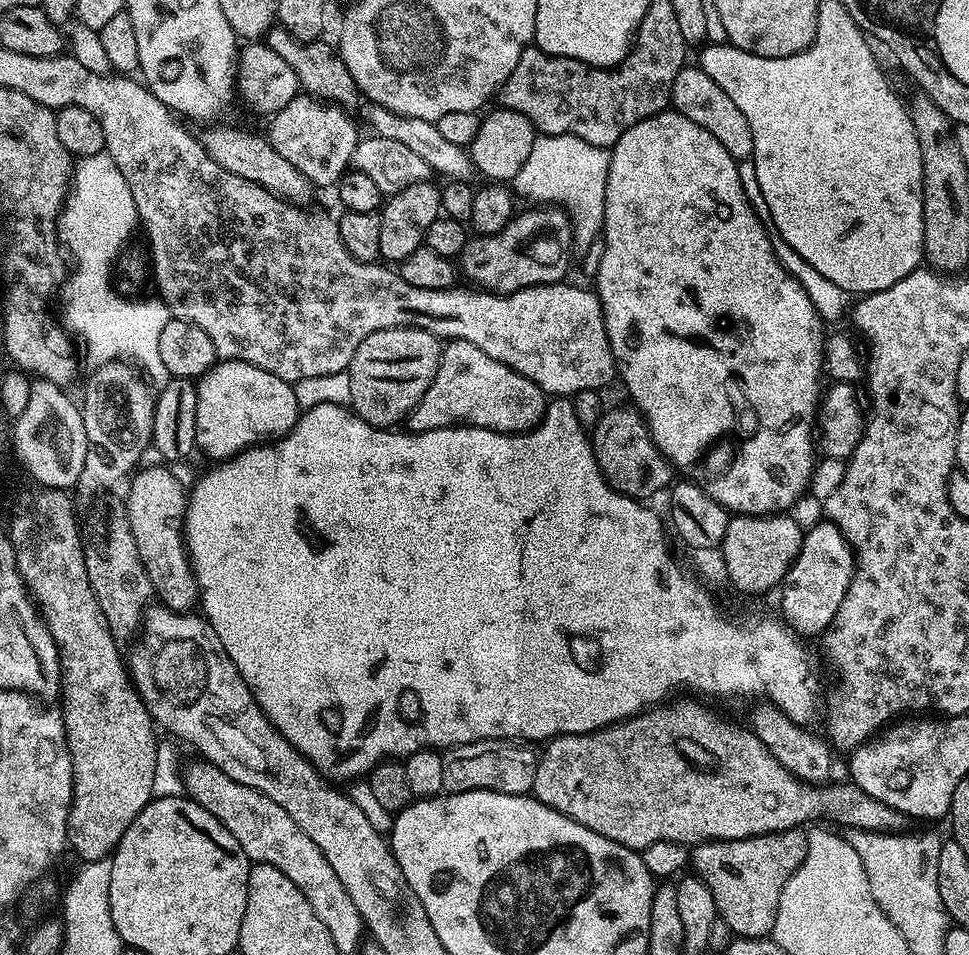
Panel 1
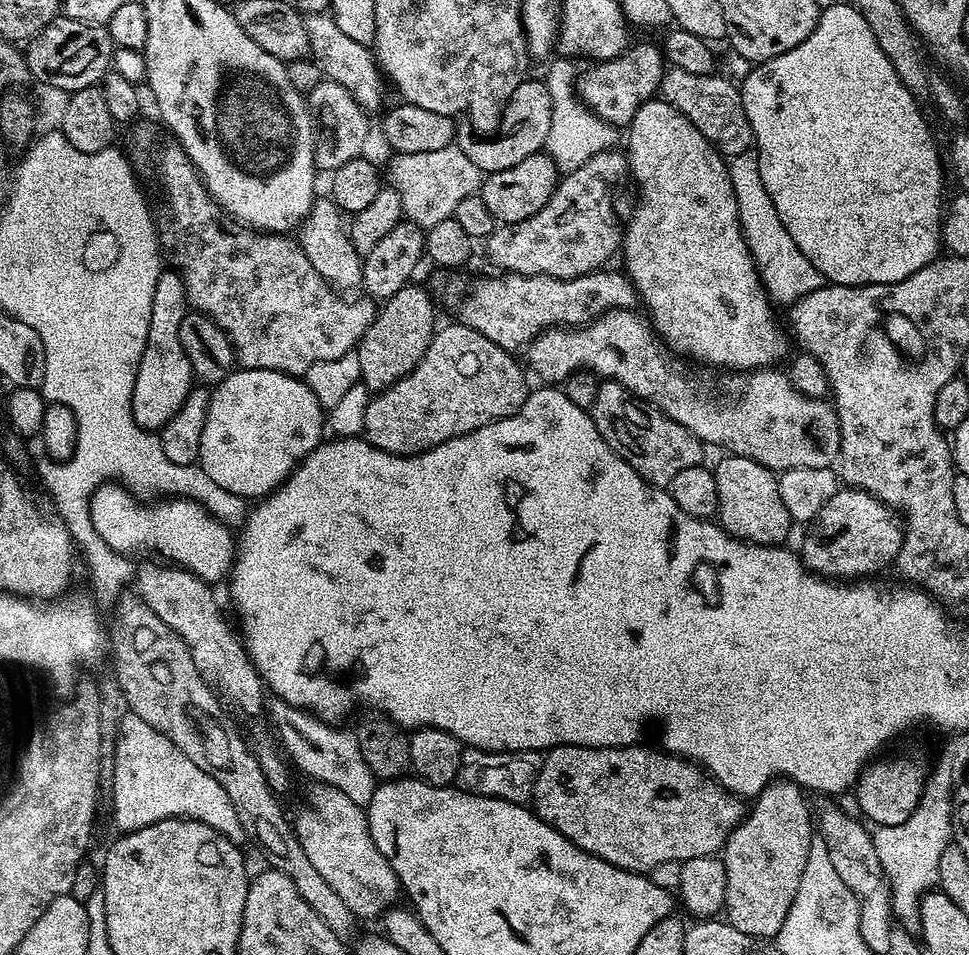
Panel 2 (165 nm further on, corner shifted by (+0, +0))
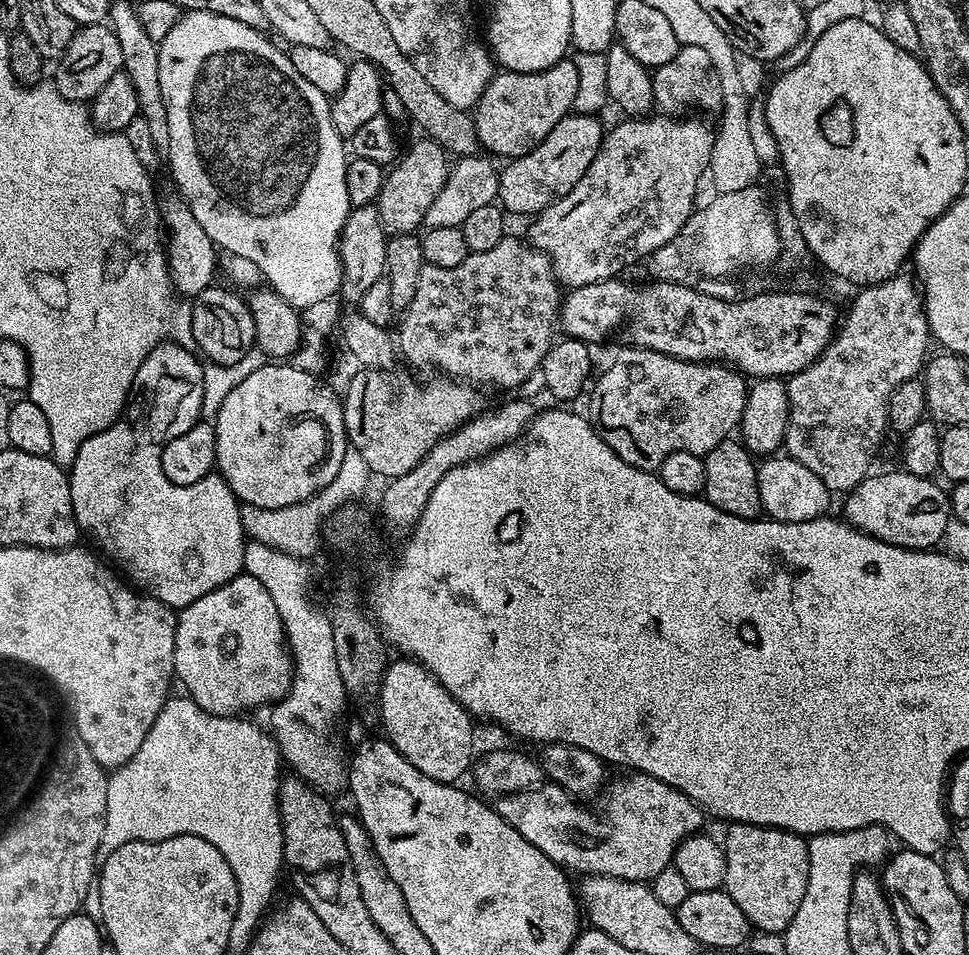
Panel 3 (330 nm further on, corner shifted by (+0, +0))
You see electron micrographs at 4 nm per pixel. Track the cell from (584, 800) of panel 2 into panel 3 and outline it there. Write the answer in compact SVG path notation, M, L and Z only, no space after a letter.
M629 771L628 776L620 776L616 781L607 785L604 796L604 813L596 817L594 813L579 808L577 801L569 796L558 784L545 782L538 788L531 788L525 792L515 792L505 796L497 796L494 807L498 815L503 818L530 846L538 846L546 858L550 858L569 873L587 874L589 876L609 876L623 880L639 880L651 882L662 870L666 870L673 863L678 846L688 836L697 835L706 819L696 801L691 800L682 790L662 782L645 772Z

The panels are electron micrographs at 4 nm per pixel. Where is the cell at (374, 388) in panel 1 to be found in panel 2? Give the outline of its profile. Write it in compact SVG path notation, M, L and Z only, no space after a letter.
M410 282L405 288L398 290L398 294L383 301L379 305L376 321L364 331L360 343L354 349L358 354L360 379L373 393L383 392L403 376L409 376L430 346L438 323L436 324L436 308L428 297L429 289L425 288L419 288L416 282Z

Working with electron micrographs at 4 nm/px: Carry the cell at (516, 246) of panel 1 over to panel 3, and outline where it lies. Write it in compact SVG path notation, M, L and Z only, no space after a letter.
M652 114L647 118L621 119L621 124L614 125L605 135L599 154L594 158L594 162L590 162L590 170L586 170L586 174L582 174L578 186L574 186L574 190L570 190L570 194L566 194L560 200L554 201L550 207L541 210L535 219L531 221L531 223L533 222L532 229L526 233L527 239L532 247L548 255L548 259L552 261L552 269L555 270L556 278L561 285L571 290L594 282L619 277L623 273L620 272L623 268L630 267L635 260L638 260L638 262L643 261L645 257L658 250L659 247L666 247L667 244L675 241L680 236L687 224L687 220L691 218L694 211L694 205L697 203L697 201L695 202L696 187L699 186L700 179L705 179L710 154L714 150L714 142L716 141L713 125L703 124L700 120L684 119L688 118L677 118L672 114Z

